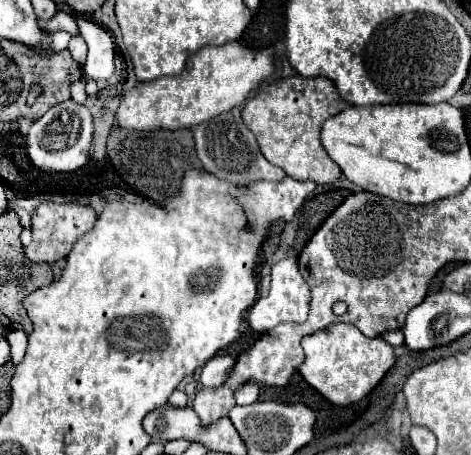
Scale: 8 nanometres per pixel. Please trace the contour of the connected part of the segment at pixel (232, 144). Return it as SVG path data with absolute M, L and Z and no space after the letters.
M239 109L221 113L215 119L197 125L193 129L193 139L195 139L197 157L201 159L203 167L221 179L227 179L233 183L245 183L245 181L261 181L261 179L263 181L281 181L285 177L285 171L281 167L271 165L259 153L255 135L243 123Z

